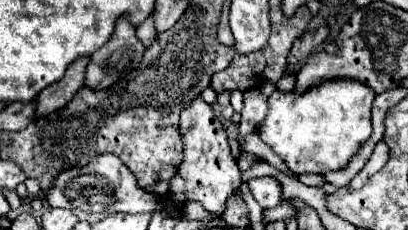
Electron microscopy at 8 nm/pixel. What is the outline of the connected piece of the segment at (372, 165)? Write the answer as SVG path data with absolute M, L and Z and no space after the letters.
M379 141L365 167L351 179L351 187L363 187L363 183L367 183L367 179L387 163L387 159L389 159L389 147L385 145L385 141Z

